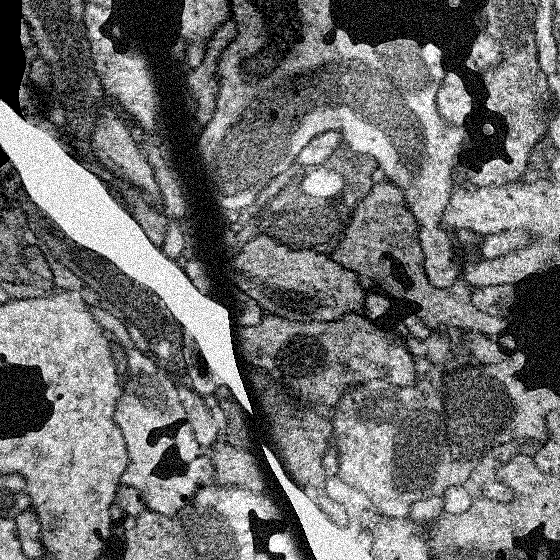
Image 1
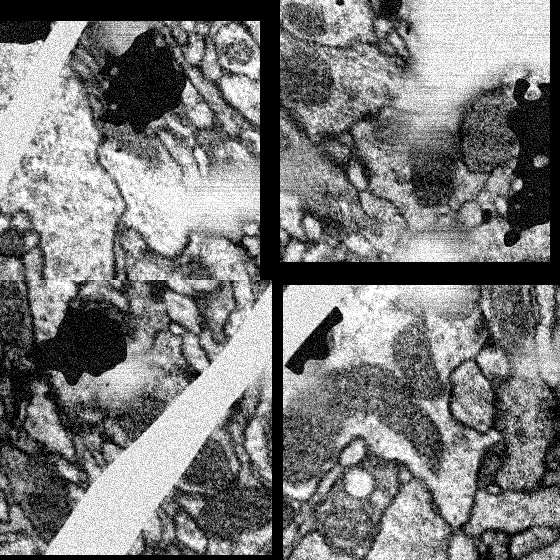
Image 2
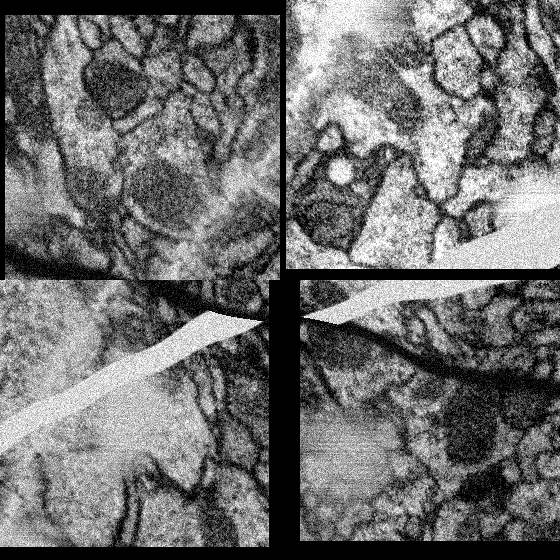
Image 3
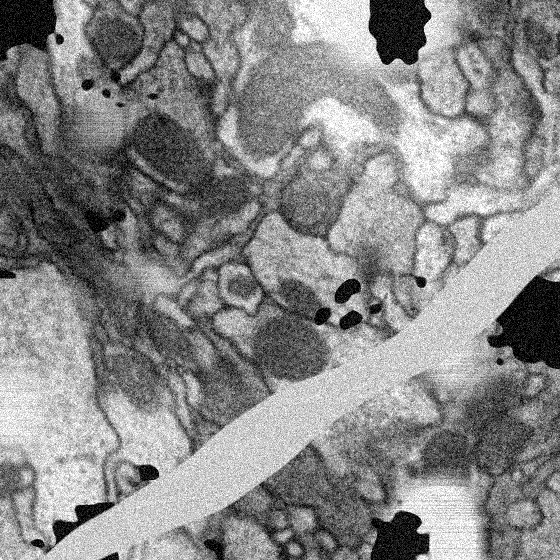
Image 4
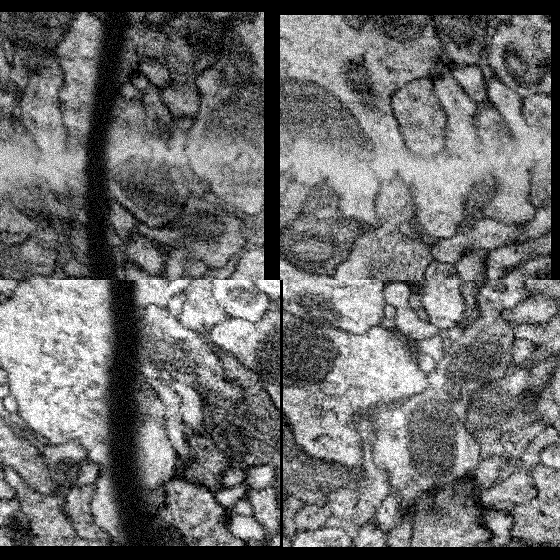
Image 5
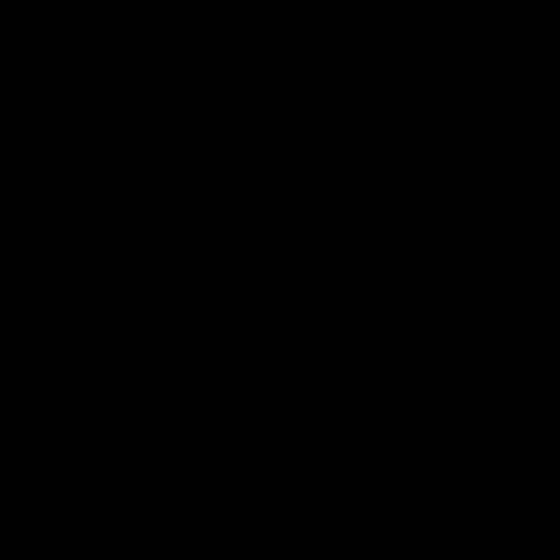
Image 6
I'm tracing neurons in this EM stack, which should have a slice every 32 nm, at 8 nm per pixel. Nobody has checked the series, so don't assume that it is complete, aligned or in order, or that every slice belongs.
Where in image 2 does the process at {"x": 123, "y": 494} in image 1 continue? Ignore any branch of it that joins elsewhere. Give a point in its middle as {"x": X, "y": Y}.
{"x": 131, "y": 240}

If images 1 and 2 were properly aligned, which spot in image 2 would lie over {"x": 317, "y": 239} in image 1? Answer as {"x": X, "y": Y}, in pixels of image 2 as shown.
{"x": 353, "y": 541}

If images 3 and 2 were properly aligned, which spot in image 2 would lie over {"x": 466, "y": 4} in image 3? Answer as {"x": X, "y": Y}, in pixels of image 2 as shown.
{"x": 478, "y": 336}

